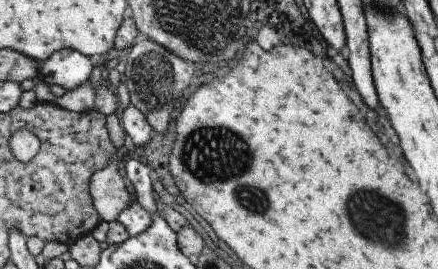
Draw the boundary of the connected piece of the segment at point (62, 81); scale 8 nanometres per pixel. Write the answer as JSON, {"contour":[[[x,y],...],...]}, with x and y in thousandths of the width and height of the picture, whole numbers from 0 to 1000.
{"contour":[[[137,178],[94,234],[87,290],[105,320],[128,312],[167,335],[196,309],[210,242],[201,208],[164,178]]]}

